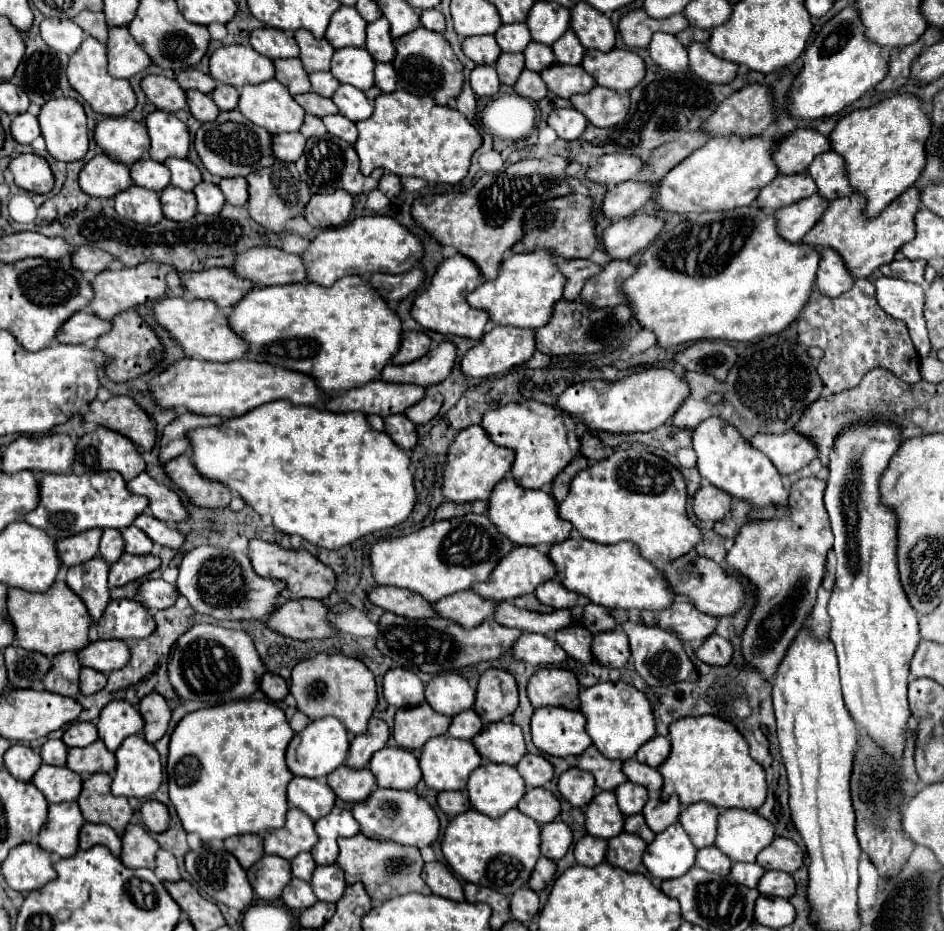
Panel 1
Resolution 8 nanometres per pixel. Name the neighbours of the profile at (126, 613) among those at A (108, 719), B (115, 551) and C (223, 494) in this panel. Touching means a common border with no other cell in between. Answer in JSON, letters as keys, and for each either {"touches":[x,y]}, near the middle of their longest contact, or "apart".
{"A":"apart","B":"apart","C":"apart"}

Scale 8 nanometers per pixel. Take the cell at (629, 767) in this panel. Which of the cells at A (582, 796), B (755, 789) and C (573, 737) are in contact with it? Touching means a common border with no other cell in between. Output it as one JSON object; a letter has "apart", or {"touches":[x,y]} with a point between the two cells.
{"A":"apart","B":{"touches":[662,779]},"C":"apart"}

